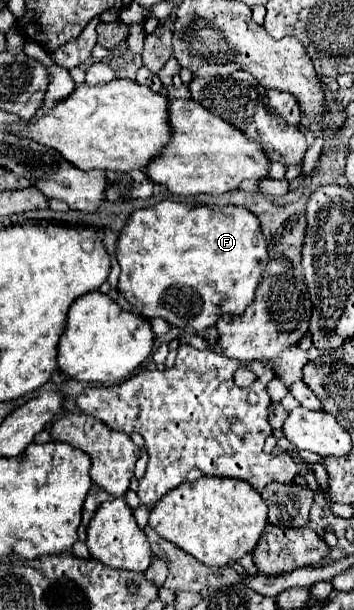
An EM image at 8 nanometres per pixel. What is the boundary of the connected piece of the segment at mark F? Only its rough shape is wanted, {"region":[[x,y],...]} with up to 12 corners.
{"region":[[170,201],[120,233],[142,317],[204,331],[270,261],[246,207]]}

